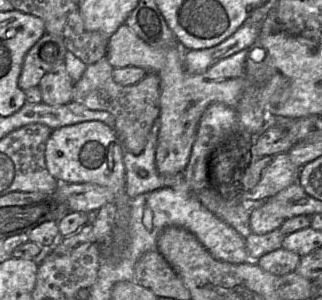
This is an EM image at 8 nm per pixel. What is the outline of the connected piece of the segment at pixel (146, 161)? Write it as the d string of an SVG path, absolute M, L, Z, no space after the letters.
M158 117L148 135L145 148L139 155L134 155L123 148L125 191L130 200L160 188L176 186L183 180L183 171L175 175L163 175L156 168L155 155L159 130Z

